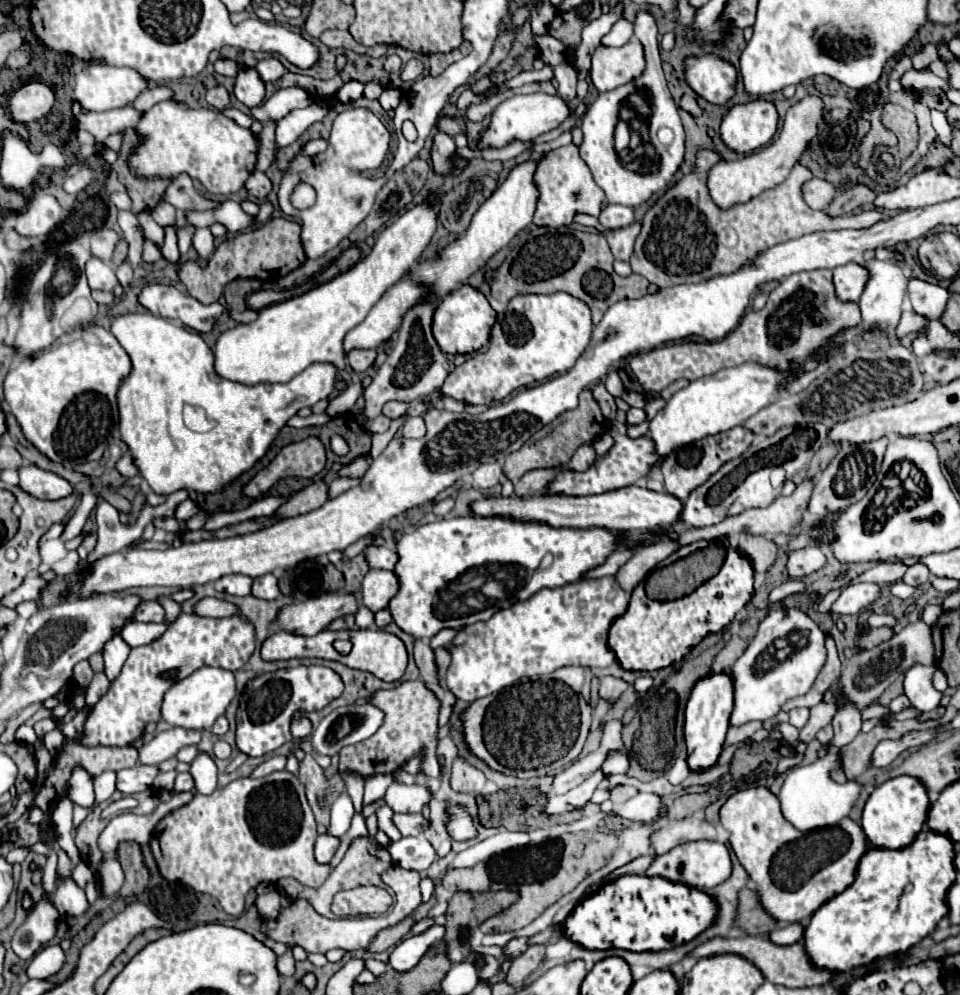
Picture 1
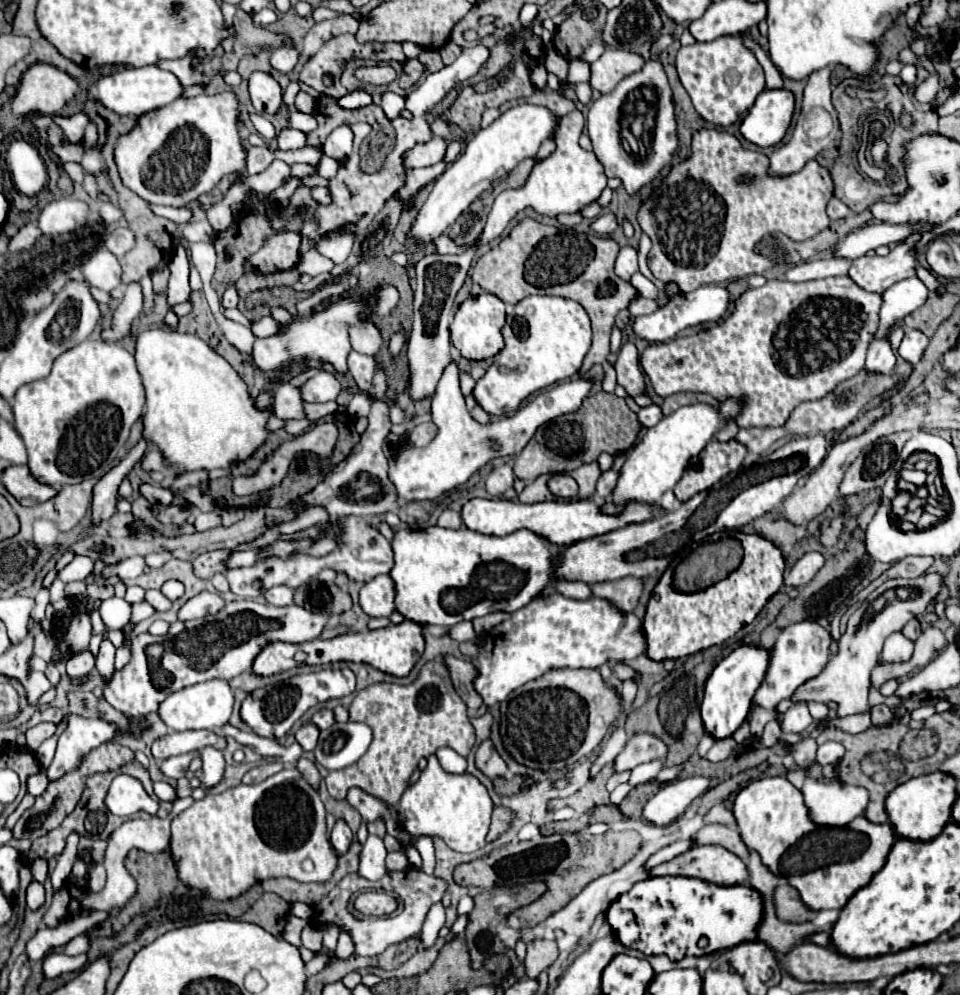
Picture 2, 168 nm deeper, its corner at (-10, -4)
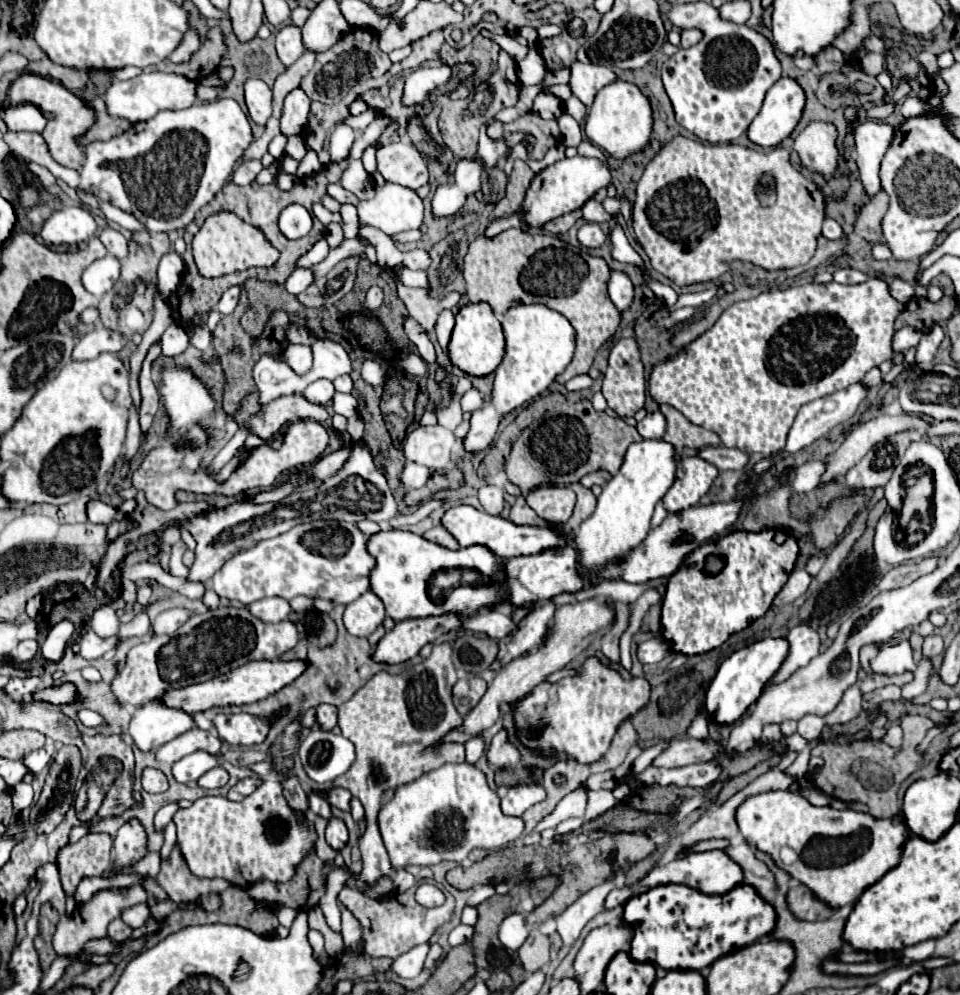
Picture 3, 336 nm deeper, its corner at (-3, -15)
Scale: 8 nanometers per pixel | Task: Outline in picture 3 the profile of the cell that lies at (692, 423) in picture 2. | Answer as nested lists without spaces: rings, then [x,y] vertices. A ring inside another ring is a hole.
[[[640,440],[630,444],[626,450],[622,468],[610,478],[598,496],[598,506],[594,514],[584,520],[584,524],[574,532],[574,544],[580,554],[580,564],[584,570],[598,570],[608,560],[624,556],[628,550],[636,548],[650,532],[650,518],[654,506],[664,498],[668,488],[676,480],[678,462],[674,458],[674,444],[666,440]]]

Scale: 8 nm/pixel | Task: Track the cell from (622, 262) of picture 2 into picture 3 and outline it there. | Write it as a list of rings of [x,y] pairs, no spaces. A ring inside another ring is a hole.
[[[612,270],[610,274],[610,282],[608,282],[608,294],[610,300],[614,302],[614,306],[622,312],[630,306],[632,296],[634,296],[634,284],[630,282],[630,278],[620,272],[620,270]]]

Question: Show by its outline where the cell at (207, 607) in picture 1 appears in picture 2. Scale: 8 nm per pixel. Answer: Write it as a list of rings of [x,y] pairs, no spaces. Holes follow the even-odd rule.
[[[203,591],[203,593],[191,597],[189,601],[185,601],[185,605],[177,611],[177,619],[181,619],[181,621],[187,621],[187,619],[199,619],[199,617],[217,613],[223,605],[225,605],[225,601],[223,601],[217,593]]]

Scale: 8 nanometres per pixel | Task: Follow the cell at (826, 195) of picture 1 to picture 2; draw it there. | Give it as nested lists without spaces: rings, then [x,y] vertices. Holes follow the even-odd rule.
[[[833,197],[833,199],[829,201],[829,205],[827,205],[827,215],[831,217],[831,221],[843,219],[843,217],[847,217],[849,213],[851,213],[849,207],[847,207],[843,201],[839,201],[837,197]]]

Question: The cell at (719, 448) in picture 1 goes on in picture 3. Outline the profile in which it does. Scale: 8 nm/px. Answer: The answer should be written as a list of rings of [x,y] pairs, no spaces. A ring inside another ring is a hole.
[[[700,456],[682,458],[676,472],[676,482],[662,498],[668,512],[680,512],[690,506],[696,506],[698,500],[710,490],[718,478],[718,468],[708,464]]]

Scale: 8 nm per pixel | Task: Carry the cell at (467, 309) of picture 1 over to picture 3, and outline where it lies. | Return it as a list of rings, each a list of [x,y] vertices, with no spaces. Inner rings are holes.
[[[478,302],[478,304],[468,304],[460,308],[460,312],[456,314],[456,326],[448,344],[448,356],[454,366],[458,366],[462,372],[470,376],[486,376],[496,370],[496,366],[502,362],[502,356],[504,356],[504,334],[490,304]]]

